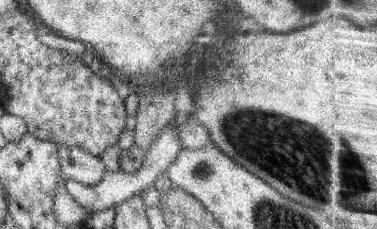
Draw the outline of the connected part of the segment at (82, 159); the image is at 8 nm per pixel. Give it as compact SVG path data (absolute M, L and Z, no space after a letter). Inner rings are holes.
M60 143L56 145L61 170L66 179L92 186L104 176L107 168L100 158L88 154L80 147Z

